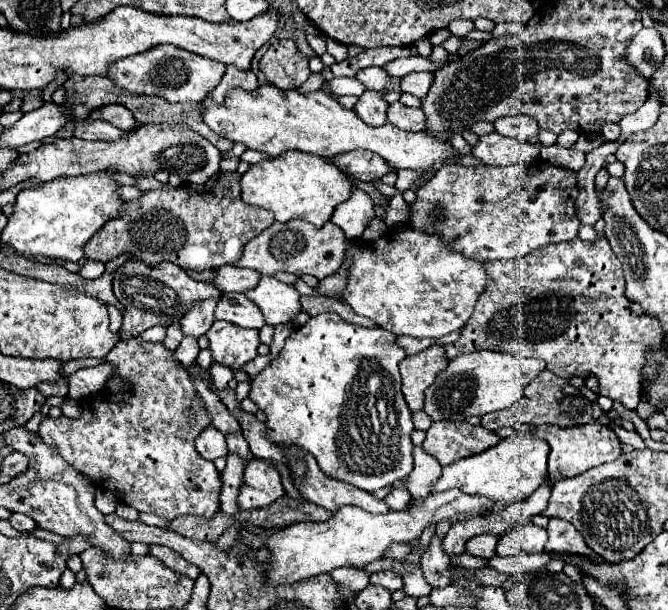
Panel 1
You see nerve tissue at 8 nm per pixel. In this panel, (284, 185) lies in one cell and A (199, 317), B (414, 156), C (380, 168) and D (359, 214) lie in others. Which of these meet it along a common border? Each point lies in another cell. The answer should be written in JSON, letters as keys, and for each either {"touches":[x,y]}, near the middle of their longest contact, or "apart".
{"A":"apart","B":{"touches":[302,152]},"C":{"touches":[338,168]},"D":{"touches":[341,202]}}

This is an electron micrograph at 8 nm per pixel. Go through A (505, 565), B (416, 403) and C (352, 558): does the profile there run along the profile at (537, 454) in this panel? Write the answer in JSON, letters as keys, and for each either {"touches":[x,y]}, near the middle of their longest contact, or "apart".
{"A":"apart","B":"apart","C":{"touches":[468,494]}}

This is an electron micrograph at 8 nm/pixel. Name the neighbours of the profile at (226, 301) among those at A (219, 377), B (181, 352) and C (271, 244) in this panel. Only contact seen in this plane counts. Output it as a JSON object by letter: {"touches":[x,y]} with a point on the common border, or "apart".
{"A":"apart","B":"apart","C":"apart"}

